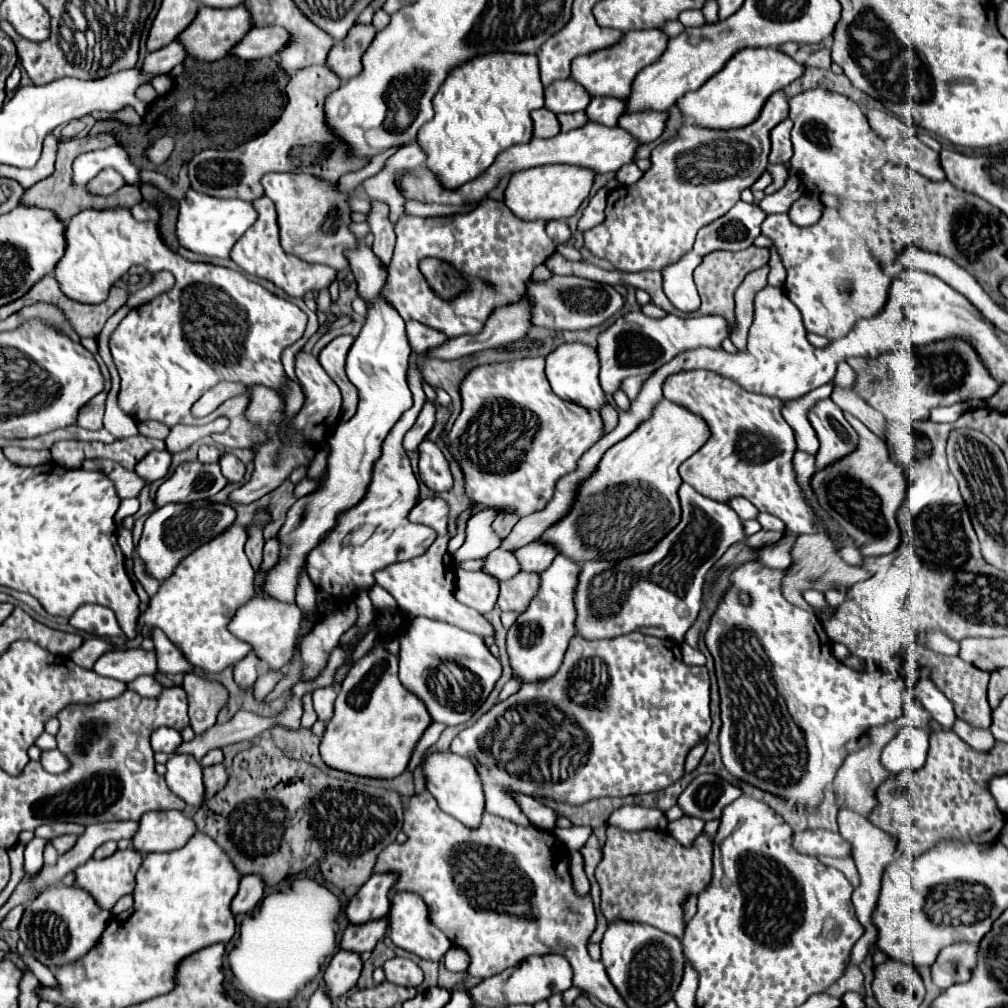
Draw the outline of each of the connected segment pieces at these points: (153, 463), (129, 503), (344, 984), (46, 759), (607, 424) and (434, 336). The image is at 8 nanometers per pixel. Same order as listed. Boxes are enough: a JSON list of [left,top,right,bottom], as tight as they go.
[[135,450,171,482],[114,498,140,528],[325,950,363,998],[41,750,69,774],[601,406,617,434],[407,322,447,352]]

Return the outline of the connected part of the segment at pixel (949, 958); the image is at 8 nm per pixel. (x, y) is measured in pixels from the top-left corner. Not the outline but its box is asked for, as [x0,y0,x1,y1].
[933,942,979,990]

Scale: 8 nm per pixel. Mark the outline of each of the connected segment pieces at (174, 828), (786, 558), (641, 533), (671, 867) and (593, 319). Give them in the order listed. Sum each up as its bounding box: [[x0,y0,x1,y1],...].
[[131,810,197,852],[759,536,795,570],[541,398,709,564],[597,826,713,938],[527,276,625,330]]

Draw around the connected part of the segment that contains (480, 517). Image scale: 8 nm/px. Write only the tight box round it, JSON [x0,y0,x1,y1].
[453,510,501,562]

